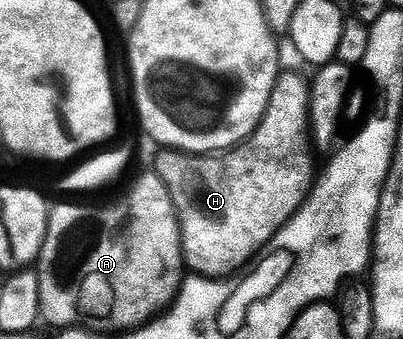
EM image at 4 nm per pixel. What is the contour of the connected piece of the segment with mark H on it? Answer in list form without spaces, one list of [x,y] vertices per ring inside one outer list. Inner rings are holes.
[[[280,73],[269,94],[271,99],[265,102],[263,118],[261,114],[251,137],[234,150],[208,156],[164,149],[153,166],[154,173],[165,180],[175,205],[186,269],[196,275],[227,280],[242,266],[250,267],[256,255],[268,249],[283,226],[303,207],[313,189],[317,170],[315,174],[311,163],[308,79]]]

